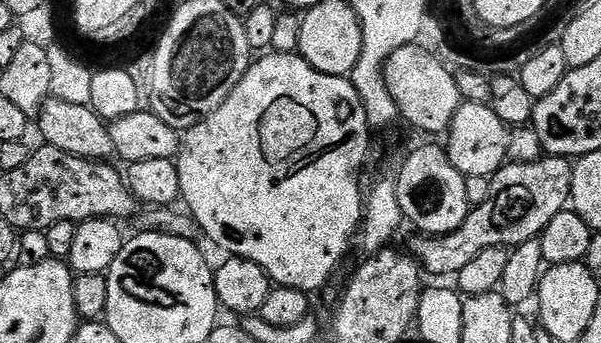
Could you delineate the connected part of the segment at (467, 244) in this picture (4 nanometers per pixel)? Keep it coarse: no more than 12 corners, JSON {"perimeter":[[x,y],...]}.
{"perimeter":[[573,162],[508,163],[458,231],[416,235],[425,274],[537,240],[572,195]]}

